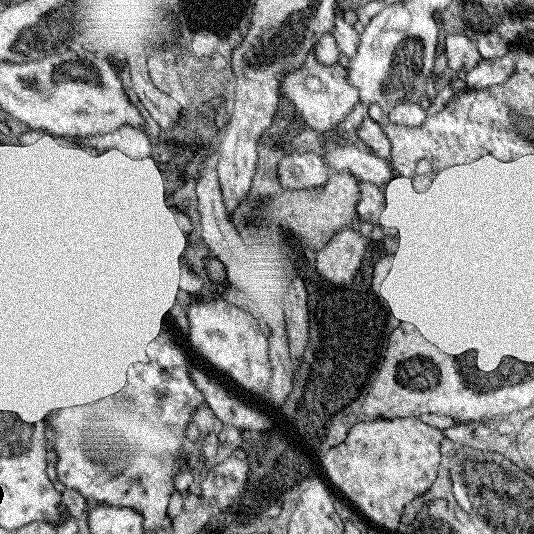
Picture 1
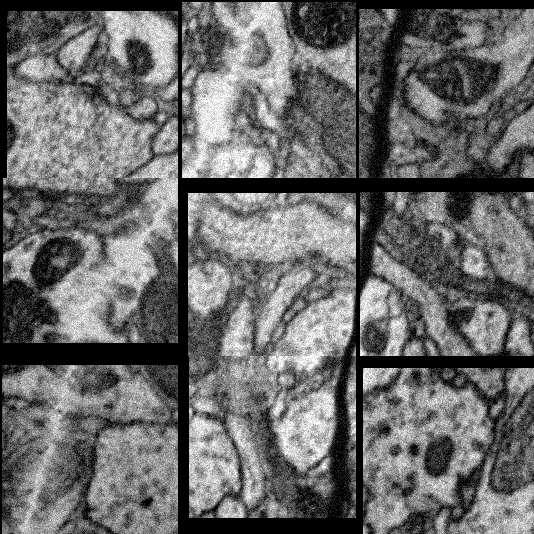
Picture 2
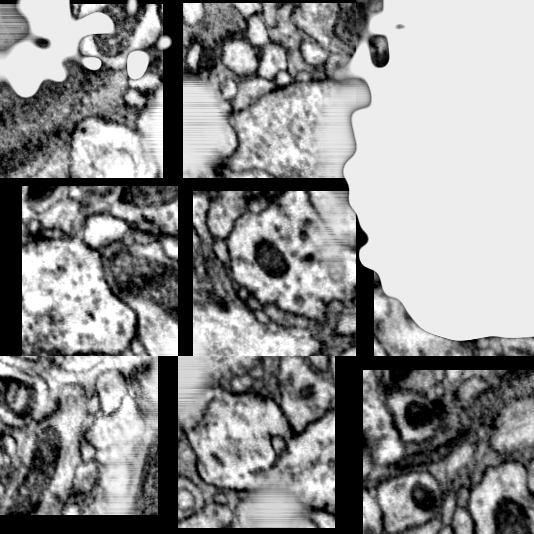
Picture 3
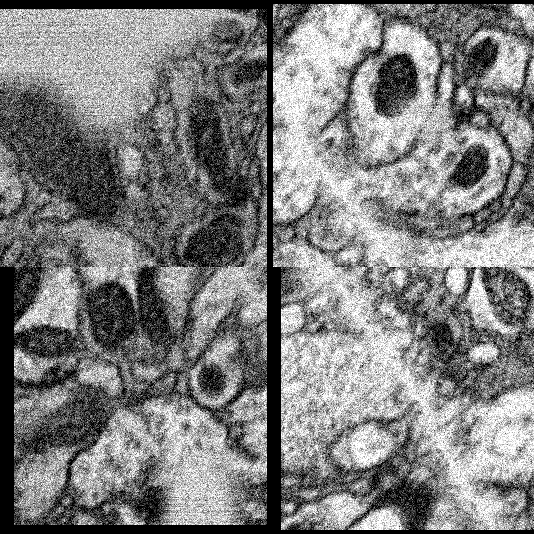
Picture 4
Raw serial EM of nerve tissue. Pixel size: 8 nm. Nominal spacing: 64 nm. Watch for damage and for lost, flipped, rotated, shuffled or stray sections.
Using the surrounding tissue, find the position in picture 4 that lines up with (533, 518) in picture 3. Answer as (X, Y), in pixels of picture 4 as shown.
(376, 74)

